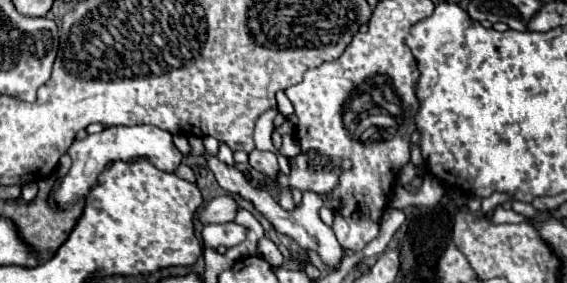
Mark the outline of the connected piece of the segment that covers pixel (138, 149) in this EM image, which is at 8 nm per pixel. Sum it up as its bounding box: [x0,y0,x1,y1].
[55,125,183,211]

